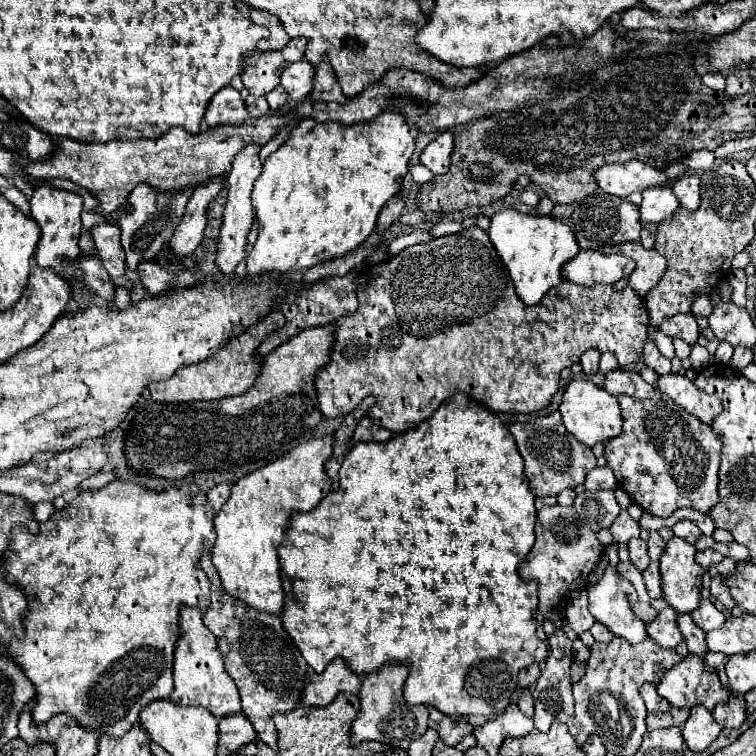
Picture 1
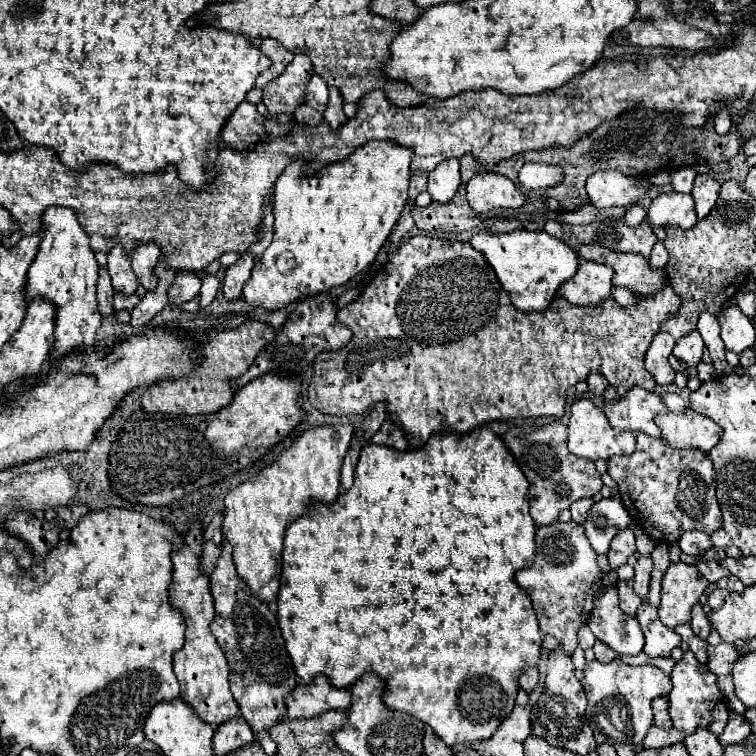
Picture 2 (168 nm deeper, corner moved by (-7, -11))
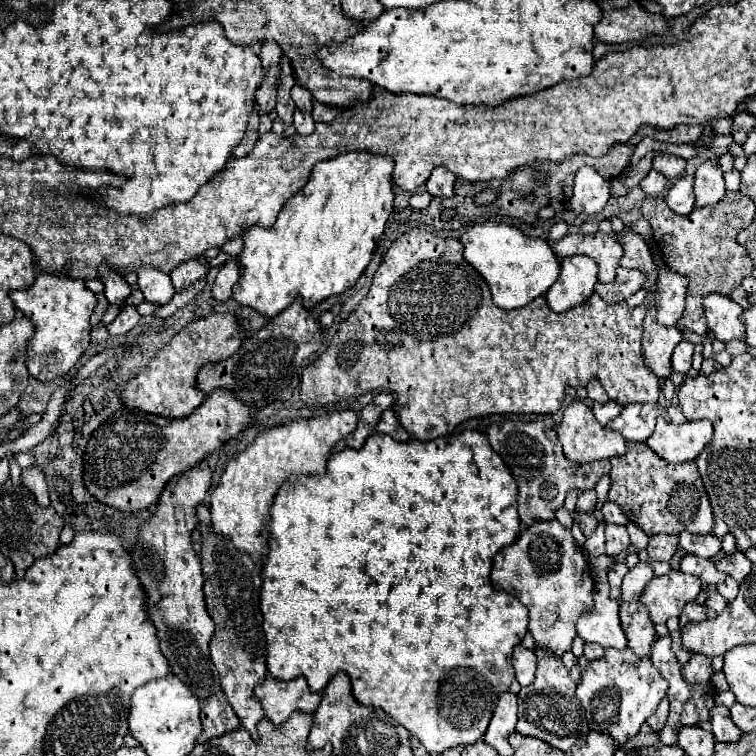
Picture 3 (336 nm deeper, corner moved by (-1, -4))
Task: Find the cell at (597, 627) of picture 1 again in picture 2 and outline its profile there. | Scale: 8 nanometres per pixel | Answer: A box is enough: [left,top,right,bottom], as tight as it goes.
[594,640,618,662]

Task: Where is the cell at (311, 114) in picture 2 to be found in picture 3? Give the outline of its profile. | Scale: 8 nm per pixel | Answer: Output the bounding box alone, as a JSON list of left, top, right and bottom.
[294,111,314,135]

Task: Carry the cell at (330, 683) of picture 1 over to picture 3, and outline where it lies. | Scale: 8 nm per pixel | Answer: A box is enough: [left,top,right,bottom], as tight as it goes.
[254,677,322,727]

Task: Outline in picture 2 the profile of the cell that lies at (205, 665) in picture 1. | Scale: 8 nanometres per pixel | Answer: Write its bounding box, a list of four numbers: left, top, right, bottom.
[168,522,238,726]

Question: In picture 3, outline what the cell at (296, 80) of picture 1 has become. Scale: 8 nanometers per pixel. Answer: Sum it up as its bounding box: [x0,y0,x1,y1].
[292,85,312,111]

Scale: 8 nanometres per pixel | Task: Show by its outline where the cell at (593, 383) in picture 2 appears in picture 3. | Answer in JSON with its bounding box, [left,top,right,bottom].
[586,379,610,403]

